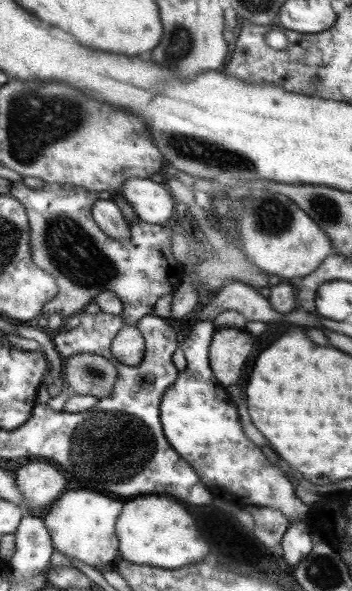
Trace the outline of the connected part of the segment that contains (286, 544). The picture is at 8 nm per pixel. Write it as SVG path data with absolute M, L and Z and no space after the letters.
M300 522L290 523L280 540L280 545L285 563L290 566L298 565L312 551L309 527Z

